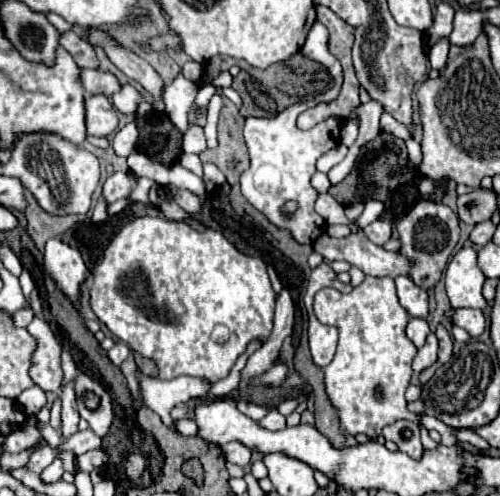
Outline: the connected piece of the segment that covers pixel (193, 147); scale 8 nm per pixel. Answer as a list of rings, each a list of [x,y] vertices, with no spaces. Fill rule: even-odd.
[[[189,125],[183,133],[183,151],[187,153],[201,153],[207,147],[203,127],[201,125]]]

